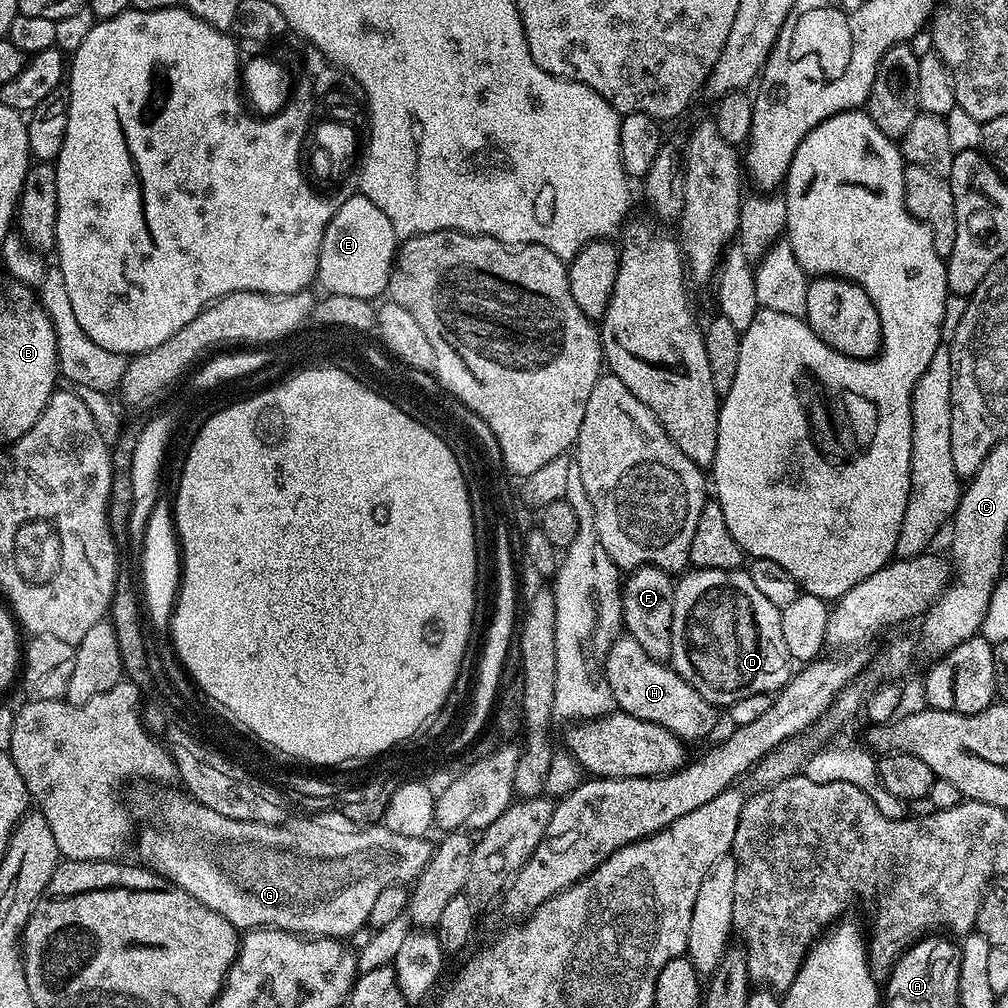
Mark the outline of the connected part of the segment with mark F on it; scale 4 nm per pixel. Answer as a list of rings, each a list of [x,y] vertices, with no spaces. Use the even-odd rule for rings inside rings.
[[[645,566],[642,568],[633,568],[627,573],[626,579],[623,581],[620,589],[620,614],[622,617],[622,628],[627,635],[634,638],[634,642],[638,642],[638,646],[642,646],[642,650],[646,650],[646,654],[650,654],[650,658],[664,662],[672,655],[672,619],[674,618],[674,594],[676,593],[676,586],[673,577],[669,573],[664,572],[660,568],[653,568]]]

